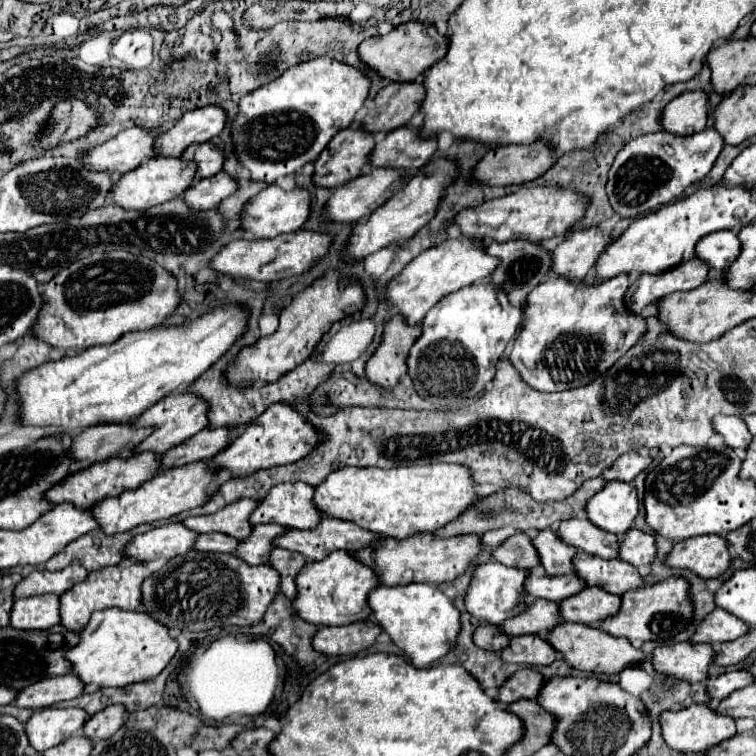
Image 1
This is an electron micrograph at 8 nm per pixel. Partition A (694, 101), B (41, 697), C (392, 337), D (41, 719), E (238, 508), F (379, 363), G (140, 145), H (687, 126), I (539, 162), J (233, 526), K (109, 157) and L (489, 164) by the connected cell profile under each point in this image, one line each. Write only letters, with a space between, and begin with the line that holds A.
A H
B
C F
D
E J
G K
I L

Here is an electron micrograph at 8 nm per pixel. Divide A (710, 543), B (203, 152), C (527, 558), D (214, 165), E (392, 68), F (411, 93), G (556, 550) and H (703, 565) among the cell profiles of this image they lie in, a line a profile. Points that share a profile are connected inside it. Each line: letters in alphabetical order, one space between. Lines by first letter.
A H
B D
C
E
F
G

